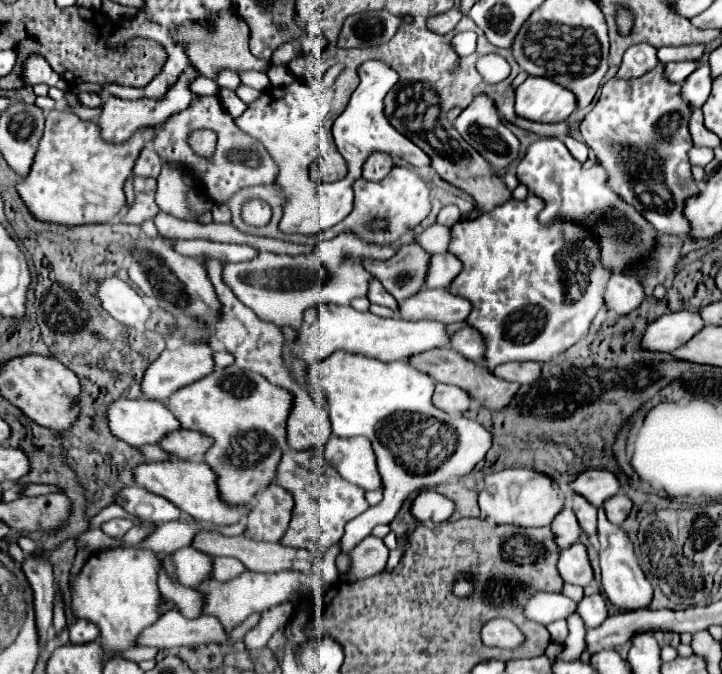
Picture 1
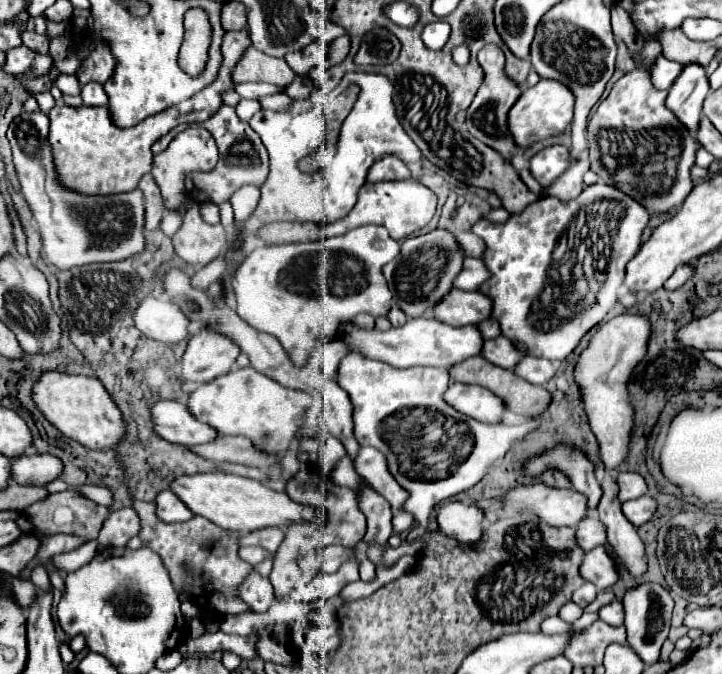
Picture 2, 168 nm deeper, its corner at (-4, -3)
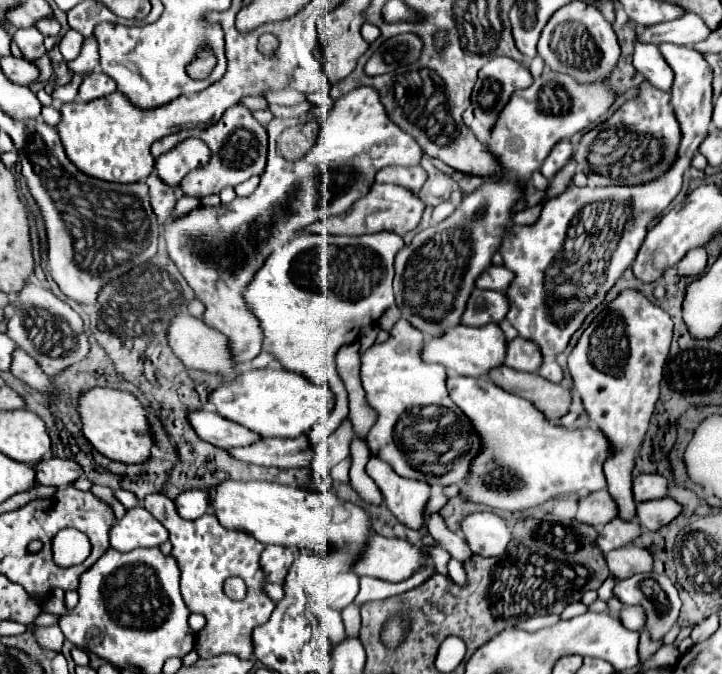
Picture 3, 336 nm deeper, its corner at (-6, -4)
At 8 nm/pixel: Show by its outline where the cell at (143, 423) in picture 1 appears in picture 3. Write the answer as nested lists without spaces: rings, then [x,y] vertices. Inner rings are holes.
[[[206,410],[190,412],[188,422],[192,424],[192,428],[200,440],[204,440],[212,446],[218,446],[218,448],[234,448],[234,446],[244,446],[246,442],[252,444],[254,440],[260,440],[258,434],[254,434],[248,428],[242,428],[214,412],[206,412]]]

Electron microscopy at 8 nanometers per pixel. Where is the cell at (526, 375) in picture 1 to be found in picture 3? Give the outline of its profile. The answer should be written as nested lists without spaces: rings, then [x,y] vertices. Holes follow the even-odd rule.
[[[544,362],[538,370],[538,374],[542,374],[546,380],[550,382],[560,382],[562,380],[562,368],[556,362]]]

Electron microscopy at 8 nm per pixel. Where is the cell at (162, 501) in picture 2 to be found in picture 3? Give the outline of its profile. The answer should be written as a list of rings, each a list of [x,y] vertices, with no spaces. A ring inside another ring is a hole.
[[[186,490],[182,496],[174,498],[176,512],[184,520],[194,520],[206,514],[206,492],[202,490]]]

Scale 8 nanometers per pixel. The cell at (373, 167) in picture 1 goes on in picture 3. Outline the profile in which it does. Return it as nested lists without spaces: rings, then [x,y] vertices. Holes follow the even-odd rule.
[[[388,166],[382,168],[376,174],[376,182],[390,182],[390,184],[398,184],[404,188],[410,188],[414,194],[420,192],[422,184],[426,182],[426,172],[420,166],[412,166],[412,168],[404,168],[404,166]]]

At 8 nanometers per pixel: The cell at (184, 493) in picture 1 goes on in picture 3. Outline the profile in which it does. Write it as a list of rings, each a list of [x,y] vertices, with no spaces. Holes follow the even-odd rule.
[[[218,482],[208,498],[208,506],[222,526],[244,530],[262,544],[310,548],[318,554],[330,552],[330,540],[338,534],[340,540],[346,540],[346,544],[356,544],[356,552],[360,552],[370,530],[368,514],[350,502],[342,502],[332,492],[306,492],[278,482]]]

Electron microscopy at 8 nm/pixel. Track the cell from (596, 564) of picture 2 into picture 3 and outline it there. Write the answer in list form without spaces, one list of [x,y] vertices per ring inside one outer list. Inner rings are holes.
[[[624,546],[624,548],[610,550],[606,554],[606,566],[610,570],[610,576],[614,576],[614,580],[620,582],[620,580],[626,580],[634,574],[650,572],[652,570],[652,556],[644,548]]]

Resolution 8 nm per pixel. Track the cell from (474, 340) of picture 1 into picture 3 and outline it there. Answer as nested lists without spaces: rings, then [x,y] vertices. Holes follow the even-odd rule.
[[[518,336],[506,344],[504,364],[520,372],[536,372],[542,364],[540,348],[534,342]]]

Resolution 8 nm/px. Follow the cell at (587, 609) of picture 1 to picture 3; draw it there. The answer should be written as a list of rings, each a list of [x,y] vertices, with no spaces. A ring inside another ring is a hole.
[[[624,606],[620,610],[620,622],[628,630],[642,630],[642,620],[644,620],[644,612],[638,606]]]

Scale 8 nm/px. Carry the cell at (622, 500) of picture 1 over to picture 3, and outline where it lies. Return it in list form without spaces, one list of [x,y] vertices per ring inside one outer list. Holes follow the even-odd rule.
[[[664,496],[658,500],[648,500],[640,502],[636,506],[636,518],[642,528],[646,530],[658,530],[664,524],[672,522],[680,514],[680,504],[674,502],[672,498]]]

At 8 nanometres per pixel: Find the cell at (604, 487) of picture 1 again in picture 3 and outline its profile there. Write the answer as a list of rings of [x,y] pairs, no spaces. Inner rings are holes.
[[[640,474],[632,480],[632,494],[636,502],[646,502],[666,496],[668,482],[660,474]]]

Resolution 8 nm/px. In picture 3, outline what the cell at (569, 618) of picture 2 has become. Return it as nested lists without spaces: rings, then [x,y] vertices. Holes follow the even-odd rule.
[[[576,602],[576,604],[566,606],[566,610],[564,610],[560,616],[562,616],[562,620],[570,620],[570,618],[582,616],[582,614],[586,614],[586,612],[588,612],[588,608],[586,608],[582,602]]]

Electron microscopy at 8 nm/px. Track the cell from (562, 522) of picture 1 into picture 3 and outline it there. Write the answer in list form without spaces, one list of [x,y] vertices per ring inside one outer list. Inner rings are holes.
[[[614,518],[614,520],[610,520],[610,524],[606,524],[604,528],[598,530],[596,544],[606,554],[614,548],[622,548],[622,546],[630,544],[638,534],[640,534],[640,526],[636,520],[624,522],[624,520]]]

